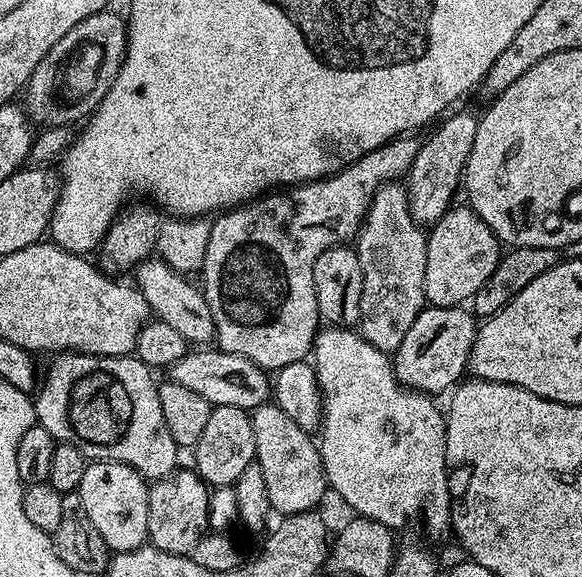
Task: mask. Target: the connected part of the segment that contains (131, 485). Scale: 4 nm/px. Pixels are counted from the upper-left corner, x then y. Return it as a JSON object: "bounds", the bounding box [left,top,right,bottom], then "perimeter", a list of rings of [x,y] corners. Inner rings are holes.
{"bounds":[78,460,149,553],"perimeter":[[[97,460],[89,463],[88,468],[82,474],[82,482],[78,491],[82,506],[86,510],[86,518],[90,518],[90,522],[94,522],[94,530],[98,530],[98,534],[102,534],[106,546],[113,553],[133,552],[136,548],[145,547],[148,540],[149,487],[149,481],[140,476],[138,470],[113,460]]]}

